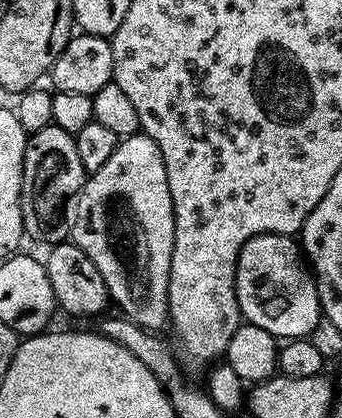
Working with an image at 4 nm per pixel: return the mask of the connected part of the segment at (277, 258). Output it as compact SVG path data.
M277 232L254 236L243 243L243 249L235 263L235 297L242 319L253 326L261 326L261 330L269 330L269 334L276 338L310 337L321 319L314 275L308 271L301 259L300 245L293 241L291 236L280 236Z

